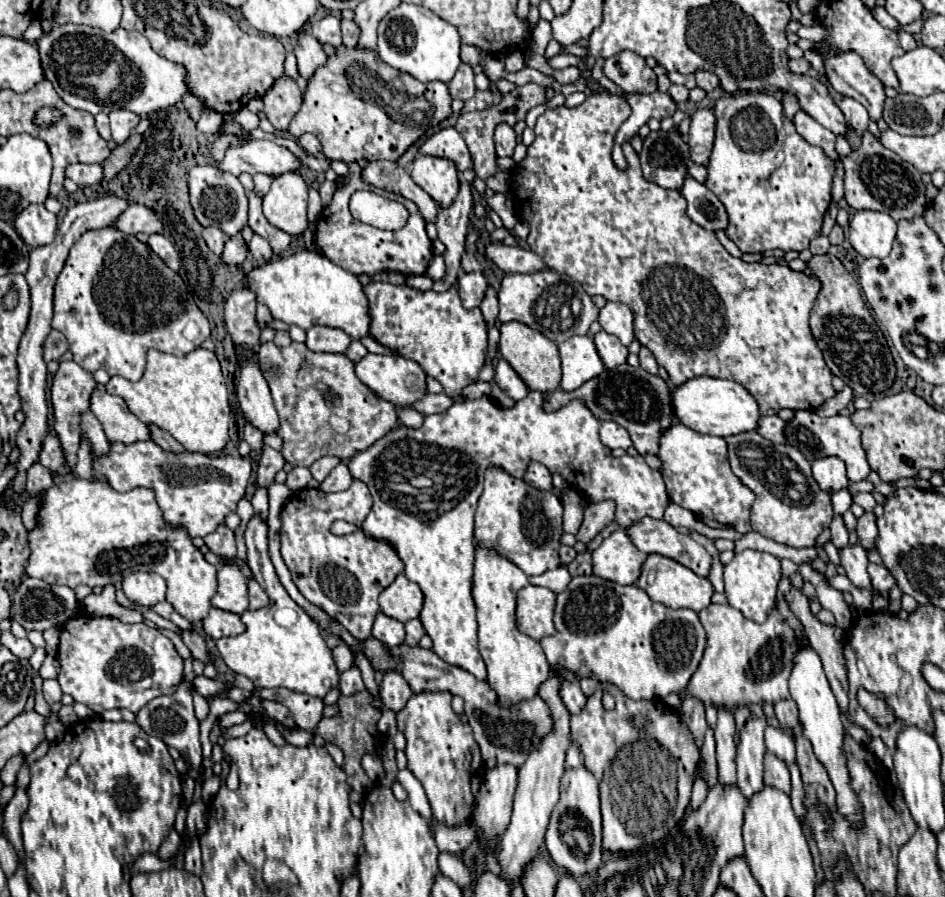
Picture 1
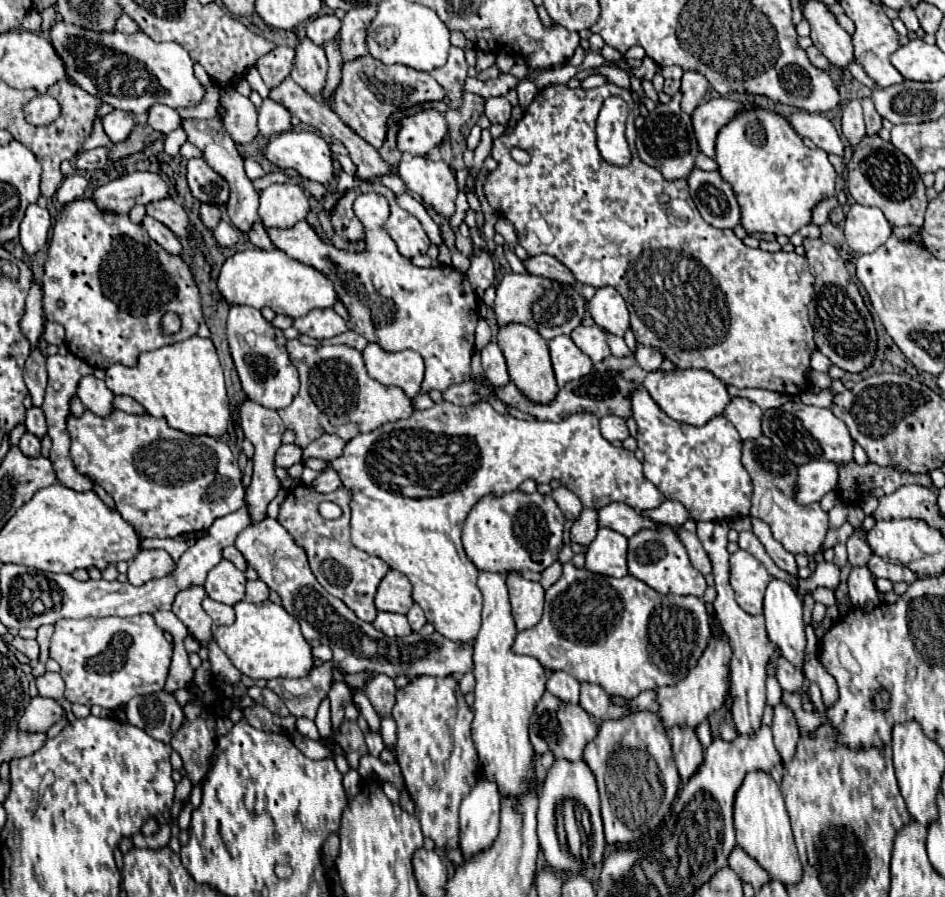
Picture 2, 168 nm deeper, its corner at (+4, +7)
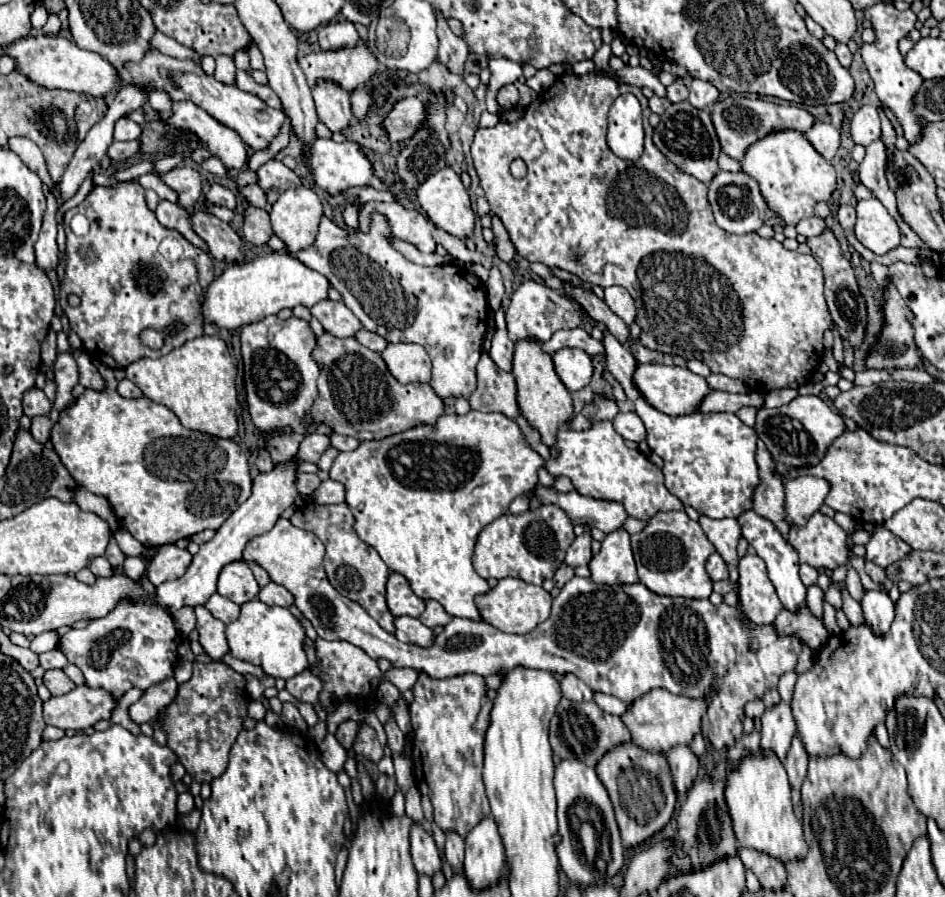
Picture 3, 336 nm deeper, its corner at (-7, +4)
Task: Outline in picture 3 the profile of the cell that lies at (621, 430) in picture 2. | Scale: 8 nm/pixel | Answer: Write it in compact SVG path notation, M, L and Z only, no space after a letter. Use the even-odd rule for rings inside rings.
M619 412L613 420L615 430L625 438L625 440L633 440L633 442L643 442L647 438L647 430L643 420L635 414L635 412Z

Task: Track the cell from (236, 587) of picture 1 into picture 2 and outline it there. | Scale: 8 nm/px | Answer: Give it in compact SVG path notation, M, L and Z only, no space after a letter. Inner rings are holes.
M222 559L206 577L206 593L210 599L220 601L224 605L236 605L244 599L246 577L240 569L236 569L228 559Z

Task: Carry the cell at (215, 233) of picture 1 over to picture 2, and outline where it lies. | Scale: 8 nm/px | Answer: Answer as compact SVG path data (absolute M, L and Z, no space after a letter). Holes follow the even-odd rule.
M200 205L200 219L208 231L214 231L220 221L220 209L216 205Z

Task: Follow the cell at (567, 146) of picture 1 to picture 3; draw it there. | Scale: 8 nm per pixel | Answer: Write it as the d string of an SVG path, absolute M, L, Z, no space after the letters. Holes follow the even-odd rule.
M563 64L563 66L565 66L563 76L559 76L549 90L537 94L537 98L525 108L525 114L517 122L499 120L499 124L493 128L479 128L475 132L475 140L471 144L471 156L475 162L475 170L479 174L479 184L485 190L485 198L489 200L491 212L497 214L501 218L503 226L507 228L511 242L515 244L517 254L529 262L543 262L551 268L579 274L581 280L585 280L589 284L597 284L601 288L607 288L613 284L625 286L637 304L637 324L643 330L639 336L639 342L651 350L659 350L663 354L673 354L673 356L679 354L687 360L693 360L693 358L701 360L711 368L711 372L741 380L753 392L761 392L761 394L763 392L767 394L767 392L779 390L779 388L799 388L799 386L807 384L811 380L821 356L823 356L823 332L827 328L831 328L831 314L827 312L827 302L823 296L823 270L819 268L817 260L811 254L791 252L791 250L783 248L781 242L777 242L773 238L761 238L755 232L745 234L745 236L737 236L737 234L729 234L723 228L719 228L715 224L715 218L713 218L713 212L711 212L711 206L707 200L707 186L703 182L695 180L693 176L679 172L679 168L675 168L675 164L671 164L671 160L667 160L659 152L659 148L655 148L655 144L651 140L653 128L647 122L651 110L649 110L647 98L643 96L641 88L621 84L613 76L601 76L601 74L577 76L571 70L571 64ZM625 92L633 92L643 106L645 154L639 156L639 160L623 160L623 158L615 156L611 152L611 148L607 146L609 102L613 102L617 96L621 96ZM515 158L521 158L527 164L527 176L521 180L515 180L509 174L509 164Z

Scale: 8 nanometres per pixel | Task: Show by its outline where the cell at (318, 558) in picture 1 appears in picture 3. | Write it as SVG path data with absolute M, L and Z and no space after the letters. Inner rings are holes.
M309 502L291 516L293 526L313 532L325 544L325 548L327 548L325 572L327 572L327 578L329 578L331 586L341 596L347 596L353 602L359 602L367 610L367 614L377 620L377 624L385 632L395 634L395 624L393 624L395 618L391 616L391 612L387 608L387 602L385 602L385 584L387 584L387 578L389 578L389 568L381 560L377 550L371 548L369 544L365 544L355 534L353 522L355 522L353 514L349 512L345 502L335 504L335 506L319 506L315 502Z

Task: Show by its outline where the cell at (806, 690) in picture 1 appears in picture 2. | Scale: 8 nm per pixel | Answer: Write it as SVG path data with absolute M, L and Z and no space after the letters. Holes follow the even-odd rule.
M780 579L770 581L766 589L766 597L764 597L764 617L766 617L766 631L768 631L770 641L780 649L784 659L788 659L800 673L804 673L806 625L802 617L802 601L786 581L780 581Z

